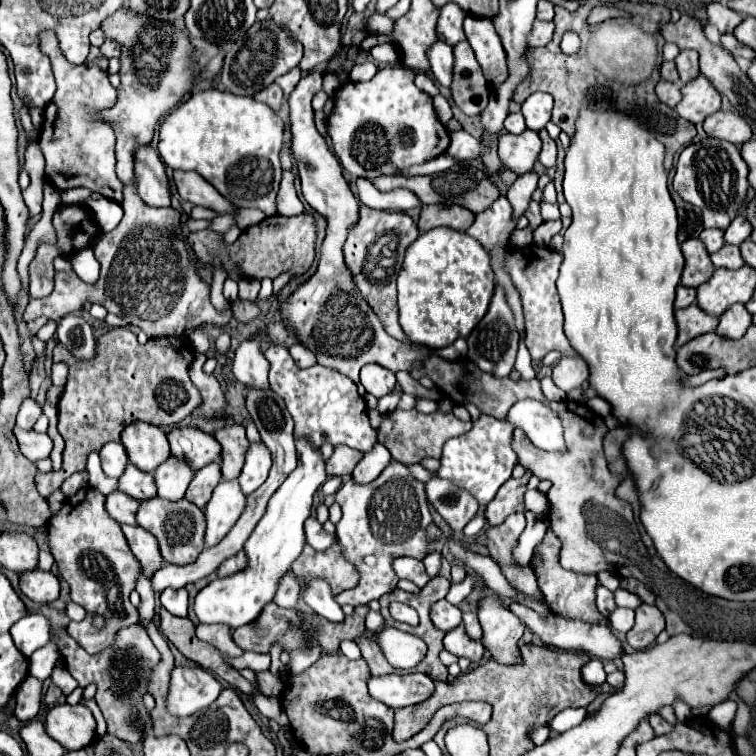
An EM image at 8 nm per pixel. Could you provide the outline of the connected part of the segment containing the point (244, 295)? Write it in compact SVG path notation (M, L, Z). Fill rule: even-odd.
M239 279L239 299L243 299L243 301L255 301L257 293L259 293L257 281Z

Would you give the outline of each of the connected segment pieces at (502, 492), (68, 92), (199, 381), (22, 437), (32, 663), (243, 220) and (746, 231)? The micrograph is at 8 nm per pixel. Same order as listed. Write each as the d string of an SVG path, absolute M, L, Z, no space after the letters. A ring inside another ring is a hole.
M525 473L521 479L507 479L499 487L499 493L491 499L491 503L485 509L485 517L489 525L501 525L507 515L525 511L523 495L527 491L527 481L531 476L532 473Z
M55 31L41 33L41 49L43 53L47 53L57 81L55 97L49 107L45 107L45 121L39 133L39 147L47 161L47 181L51 181L59 191L71 187L87 187L93 193L101 193L103 197L121 203L123 183L115 172L116 157L113 151L116 137L105 121L96 119L100 111L113 107L117 101L117 89L109 83L109 73L95 63L69 63L59 49L59 39L55 37ZM47 127L51 131L47 131Z
M197 353L189 371L191 371L191 381L199 387L201 397L203 397L203 403L201 403L203 415L205 417L213 417L213 415L217 415L217 413L223 411L225 397L223 397L223 391L219 387L219 381L213 375L209 375L209 373L203 371L205 361L207 361L207 357L201 355L201 353Z
M15 427L15 437L19 441L21 453L29 459L29 461L39 461L39 459L47 459L51 449L53 449L53 441L47 433L37 433L37 431L23 431Z
M51 637L51 641L49 641L45 647L37 649L37 651L29 657L29 673L31 673L33 677L45 681L45 679L51 675L55 663L57 663L57 659L59 659L59 647L57 647L57 643L59 643L59 637Z
M237 208L236 222L241 230L256 225L265 218L265 214L259 209Z
M737 215L725 229L725 241L731 245L741 245L751 235L751 225L743 215Z

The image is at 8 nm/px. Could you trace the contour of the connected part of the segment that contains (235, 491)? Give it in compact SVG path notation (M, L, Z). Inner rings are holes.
M221 481L209 503L203 507L203 513L207 517L207 531L205 531L205 545L217 545L235 525L235 521L241 517L247 497L243 495L239 483L233 481Z

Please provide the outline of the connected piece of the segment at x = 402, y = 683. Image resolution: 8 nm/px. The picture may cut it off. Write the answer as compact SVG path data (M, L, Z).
M425 673L409 675L383 675L369 679L369 693L377 701L385 703L391 709L401 709L417 705L431 697L435 685Z

